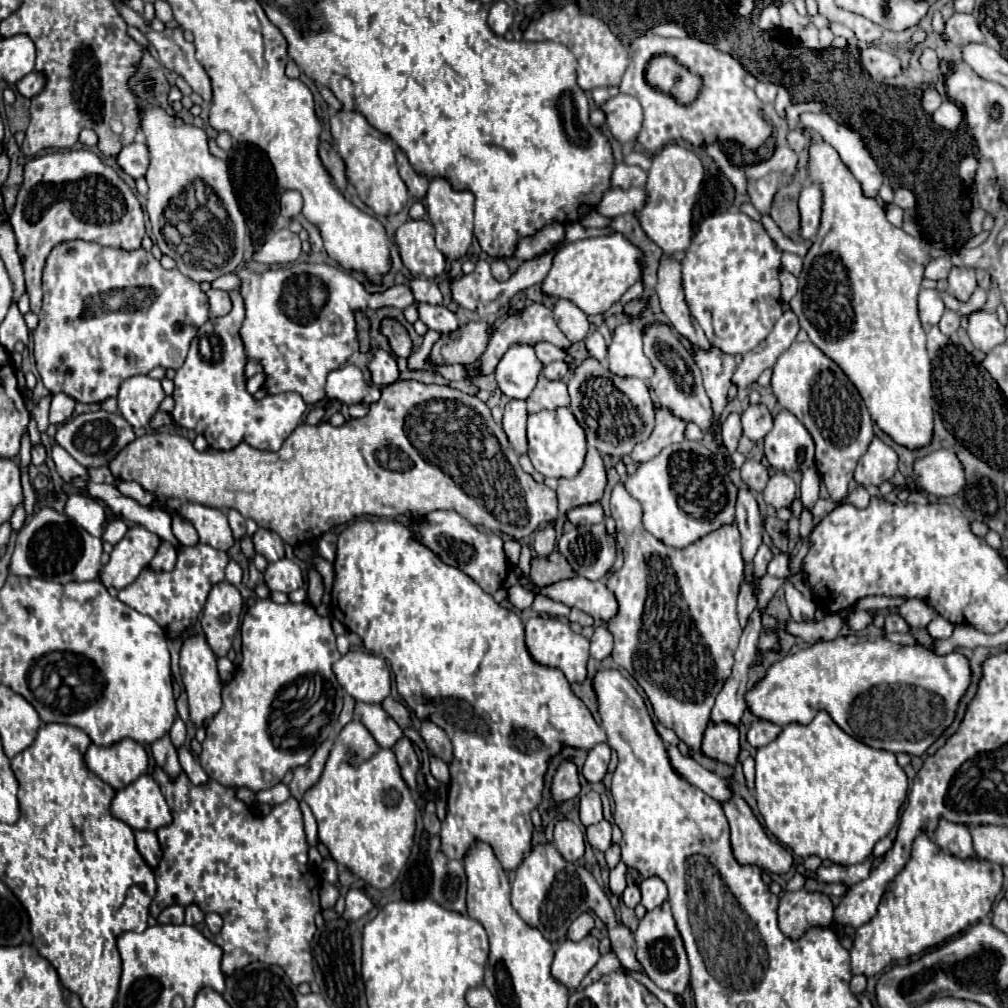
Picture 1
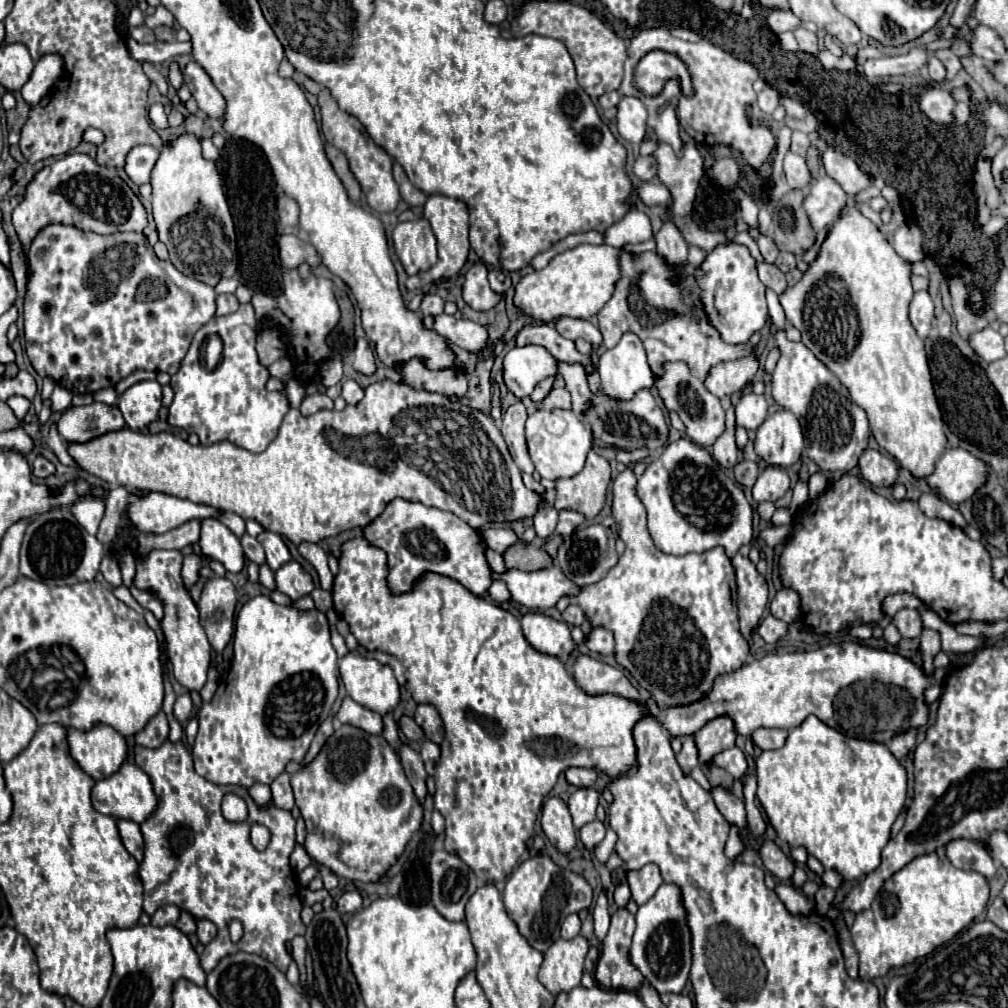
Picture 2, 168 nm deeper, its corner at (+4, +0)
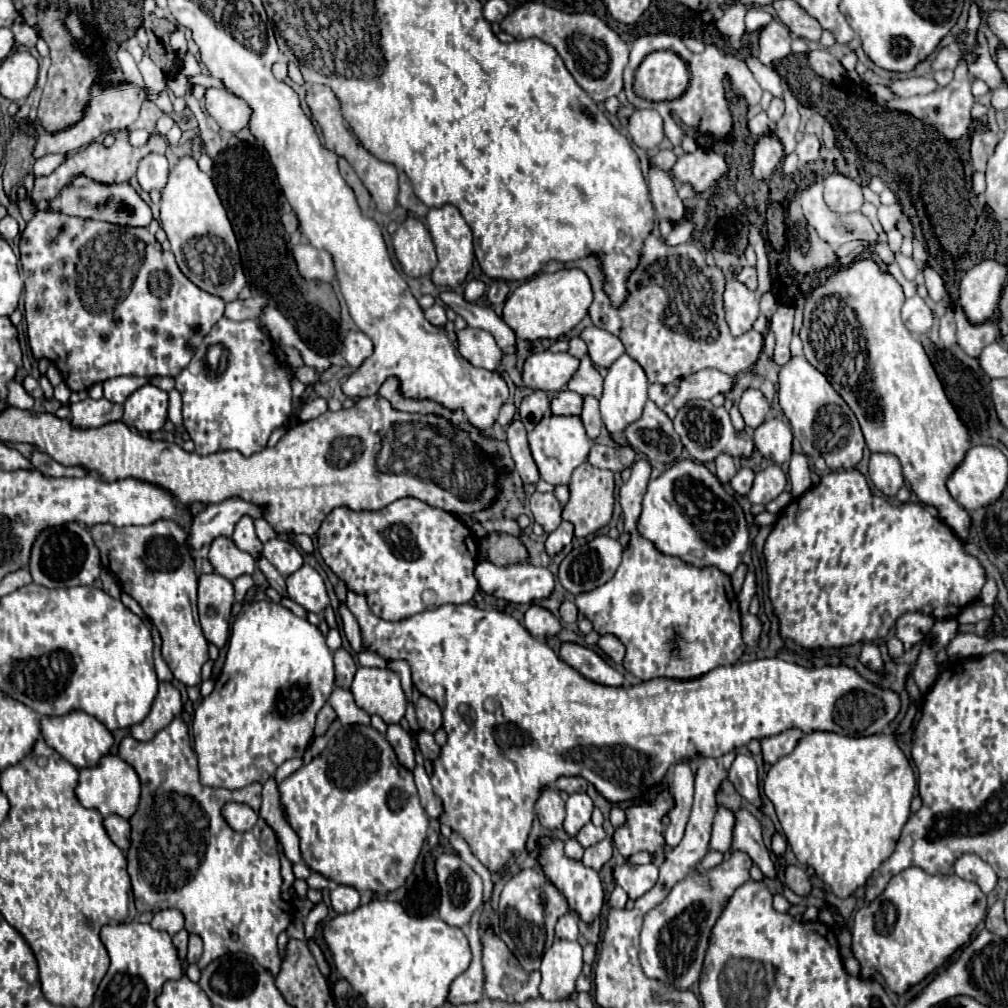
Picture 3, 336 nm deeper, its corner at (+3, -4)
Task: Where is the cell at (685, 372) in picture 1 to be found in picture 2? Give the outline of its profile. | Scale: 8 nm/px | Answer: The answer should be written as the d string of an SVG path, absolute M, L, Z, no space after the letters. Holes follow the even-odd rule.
M664 362L664 370L660 376L656 376L656 390L666 406L668 412L676 412L682 422L686 424L686 434L690 440L694 440L700 446L712 446L714 440L724 432L724 410L720 406L720 400L710 394L702 380L690 374L688 366L684 362Z

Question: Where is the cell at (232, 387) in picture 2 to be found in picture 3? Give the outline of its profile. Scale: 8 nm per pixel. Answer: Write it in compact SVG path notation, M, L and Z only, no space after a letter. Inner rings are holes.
M221 318L205 338L201 350L207 352L211 344L223 344L227 350L227 364L221 374L215 374L207 366L205 356L195 354L189 366L175 378L175 388L183 396L183 424L195 442L195 452L239 450L243 456L261 452L269 436L295 410L291 370L279 362L275 344L255 320L235 322Z

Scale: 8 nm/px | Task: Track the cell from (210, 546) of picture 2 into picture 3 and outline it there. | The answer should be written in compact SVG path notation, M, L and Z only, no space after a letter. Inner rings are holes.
M219 536L211 542L209 562L213 564L215 572L225 576L227 580L235 580L243 574L253 574L257 570L257 562L251 554L239 550L231 538Z

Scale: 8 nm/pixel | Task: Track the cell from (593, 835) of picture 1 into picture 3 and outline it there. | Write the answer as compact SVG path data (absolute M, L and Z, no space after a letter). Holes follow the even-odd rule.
M589 822L589 824L585 824L585 826L577 832L575 838L579 840L579 844L581 844L583 848L589 848L589 846L593 846L593 844L597 844L597 842L601 842L601 840L605 838L605 830L599 828L599 826L593 826L593 824Z

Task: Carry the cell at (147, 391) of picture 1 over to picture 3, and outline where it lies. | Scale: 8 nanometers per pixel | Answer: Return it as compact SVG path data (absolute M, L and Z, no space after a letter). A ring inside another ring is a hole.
M145 384L125 400L123 422L141 434L151 434L163 428L167 420L167 408L169 408L167 392L151 384Z

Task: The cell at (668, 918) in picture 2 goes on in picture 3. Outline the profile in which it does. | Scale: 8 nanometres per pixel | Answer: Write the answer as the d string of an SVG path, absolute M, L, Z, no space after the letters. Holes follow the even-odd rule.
M733 850L731 856L725 858L719 866L711 870L697 868L695 872L691 872L687 880L681 880L669 892L669 896L645 916L639 960L647 976L663 980L665 984L671 984L679 990L687 990L699 980L711 930L733 892L749 880L751 866L753 860L749 858L749 854Z

